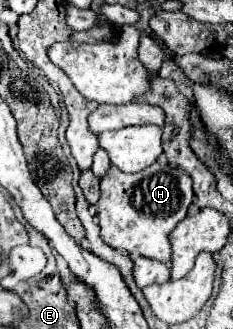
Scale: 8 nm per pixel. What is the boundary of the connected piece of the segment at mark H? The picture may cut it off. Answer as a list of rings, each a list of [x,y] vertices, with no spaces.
[[[155,162],[137,174],[125,174],[111,166],[101,180],[101,198],[97,202],[101,238],[115,250],[169,264],[171,244],[167,236],[185,218],[191,200],[191,178],[179,168]]]

